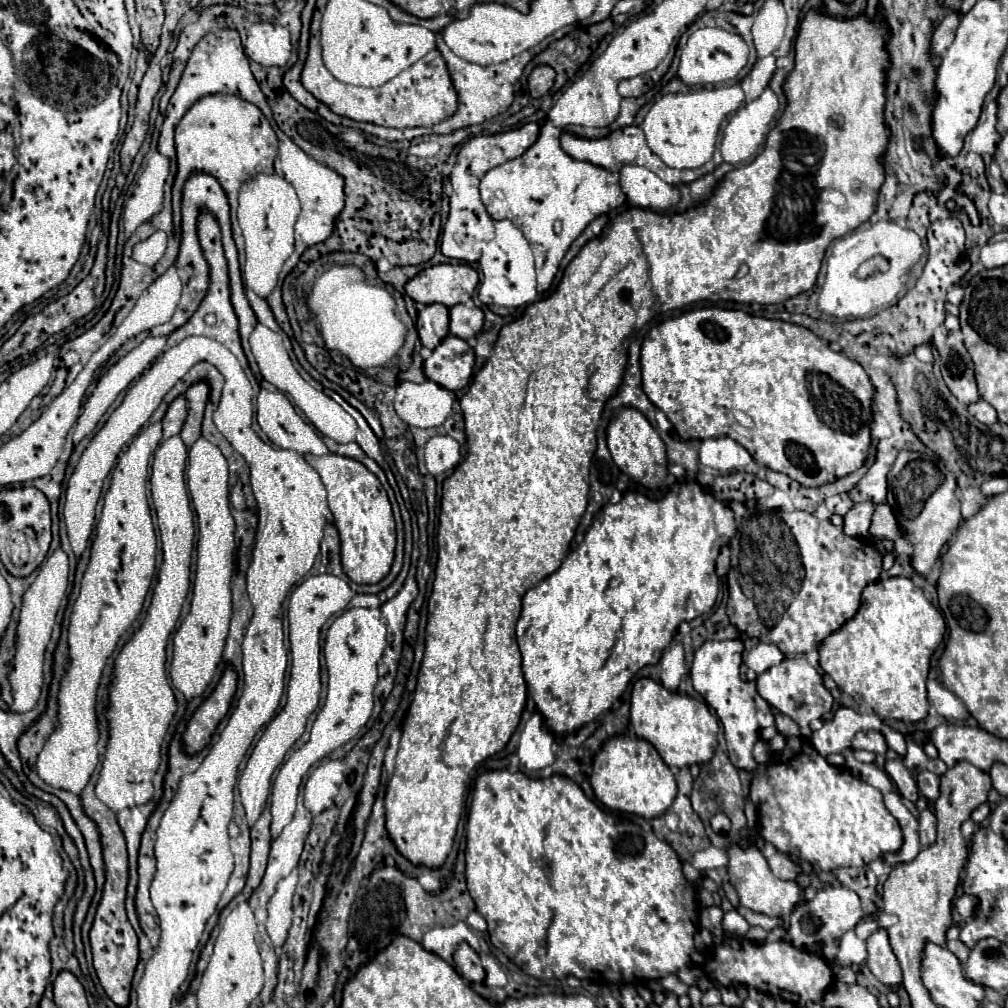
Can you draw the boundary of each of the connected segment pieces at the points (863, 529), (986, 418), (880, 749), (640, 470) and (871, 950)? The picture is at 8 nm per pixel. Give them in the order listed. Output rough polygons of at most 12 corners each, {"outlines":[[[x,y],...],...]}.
{"outlines":[[[858,503],[844,515],[844,533],[866,537],[872,503]],[[984,401],[968,405],[968,413],[984,425],[998,421]],[[862,731],[852,747],[884,755],[888,751],[880,731]],[[634,407],[608,425],[614,463],[656,489],[668,473],[666,445]],[[886,929],[866,939],[870,973],[892,991],[902,987],[900,965]]]}

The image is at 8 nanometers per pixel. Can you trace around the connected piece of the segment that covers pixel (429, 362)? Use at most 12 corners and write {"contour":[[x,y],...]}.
{"contour":[[448,335],[424,375],[450,391],[470,383],[472,347]]}

